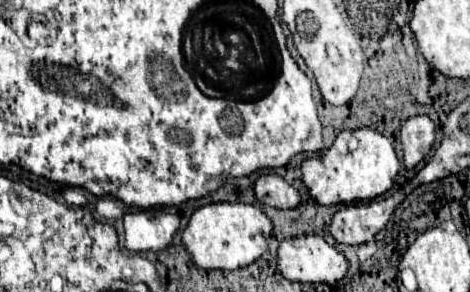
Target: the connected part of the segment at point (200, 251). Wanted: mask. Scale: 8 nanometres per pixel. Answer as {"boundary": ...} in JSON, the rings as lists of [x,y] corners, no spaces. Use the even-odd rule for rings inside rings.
{"boundary":[[[208,204],[198,208],[182,234],[182,242],[192,254],[192,260],[200,268],[212,270],[240,270],[256,262],[268,248],[272,234],[270,218],[254,204]]]}

